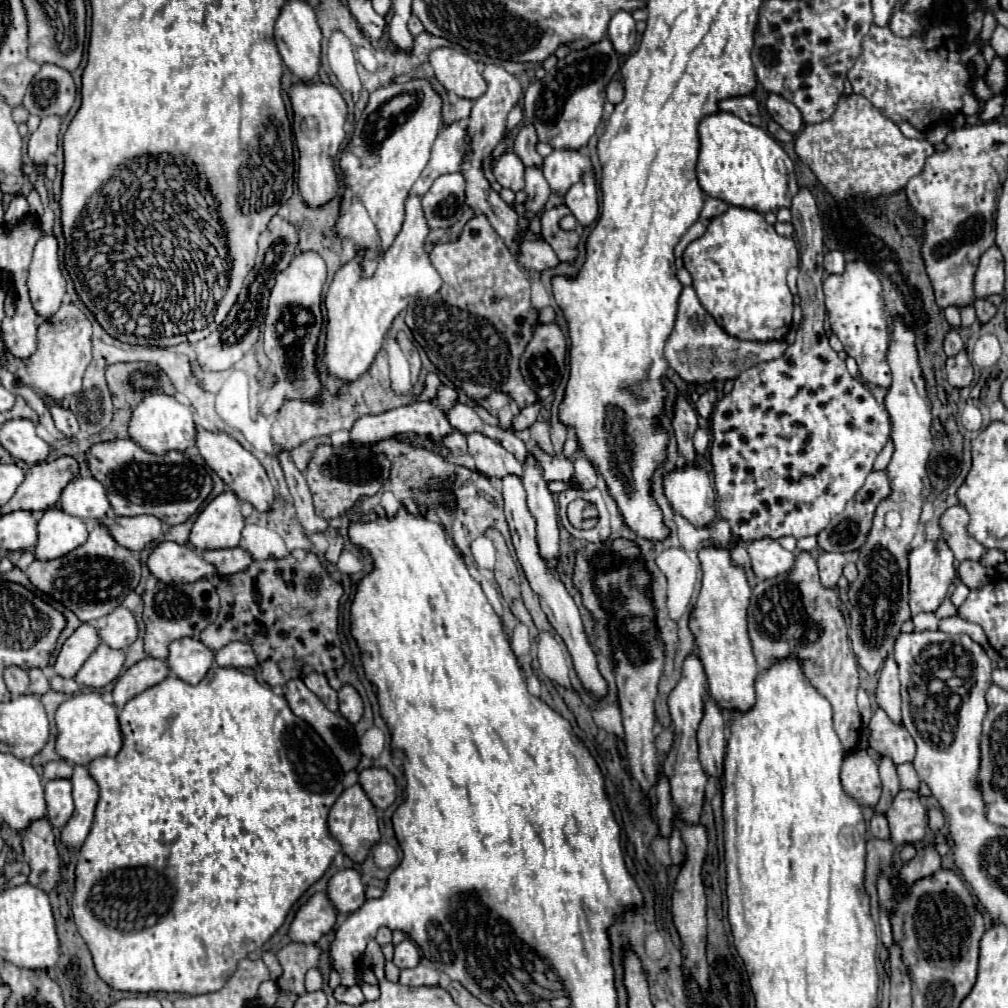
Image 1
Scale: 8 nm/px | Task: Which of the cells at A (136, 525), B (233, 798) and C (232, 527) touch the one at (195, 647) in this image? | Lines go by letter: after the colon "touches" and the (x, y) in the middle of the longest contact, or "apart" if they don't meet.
A: apart
B: touches (189, 682)
C: apart

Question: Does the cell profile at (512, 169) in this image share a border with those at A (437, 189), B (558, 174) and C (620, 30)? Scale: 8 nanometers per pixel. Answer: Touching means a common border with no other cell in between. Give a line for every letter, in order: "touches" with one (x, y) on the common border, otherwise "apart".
A: apart
B: apart
C: apart

